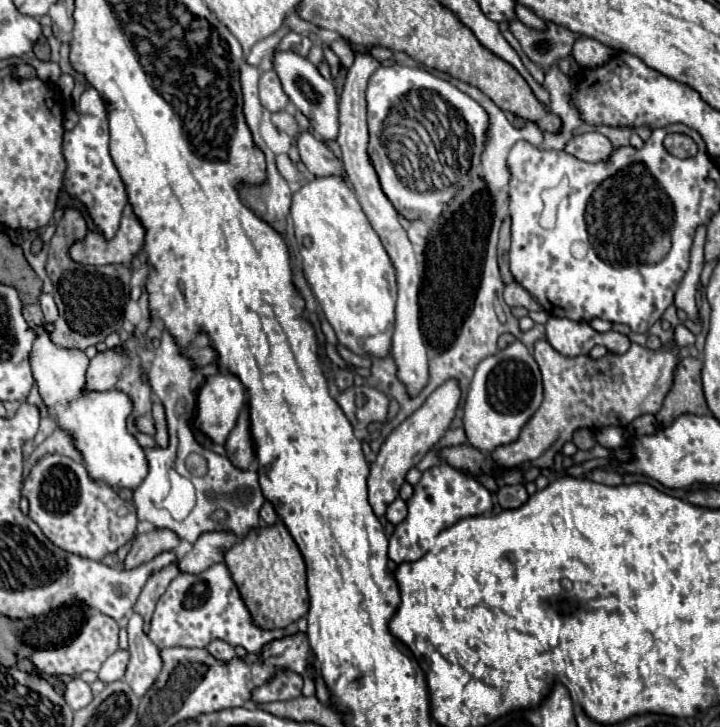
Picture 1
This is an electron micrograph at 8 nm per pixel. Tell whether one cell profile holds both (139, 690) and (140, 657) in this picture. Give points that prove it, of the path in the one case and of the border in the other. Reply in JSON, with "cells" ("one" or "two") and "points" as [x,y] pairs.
{"cells":"one","points":[[136,673]]}

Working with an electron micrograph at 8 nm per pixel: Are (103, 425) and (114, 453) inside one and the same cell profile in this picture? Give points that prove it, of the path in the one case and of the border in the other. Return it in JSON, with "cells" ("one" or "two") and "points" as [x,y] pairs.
{"cells":"one","points":[[106,439]]}

